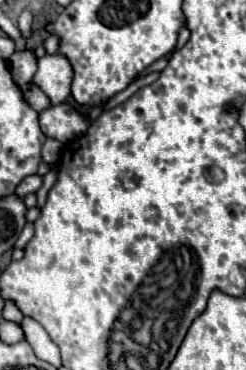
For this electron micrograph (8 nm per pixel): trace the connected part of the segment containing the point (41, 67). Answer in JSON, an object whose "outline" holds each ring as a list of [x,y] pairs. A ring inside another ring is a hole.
{"outline":[[[44,55],[38,63],[38,71],[34,75],[34,83],[50,97],[52,105],[58,105],[70,97],[72,85],[72,65],[60,55]]]}

